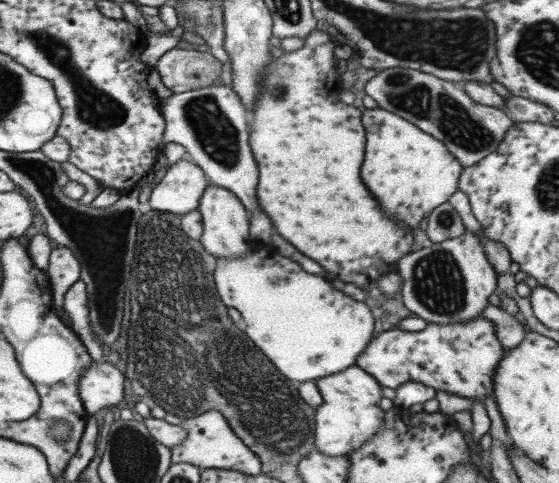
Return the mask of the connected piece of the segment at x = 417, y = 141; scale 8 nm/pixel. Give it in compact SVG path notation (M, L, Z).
M384 109L365 110L362 125L366 131L364 163L360 167L362 181L380 201L386 215L402 219L412 229L417 228L422 218L448 201L457 190L463 167L434 137Z

